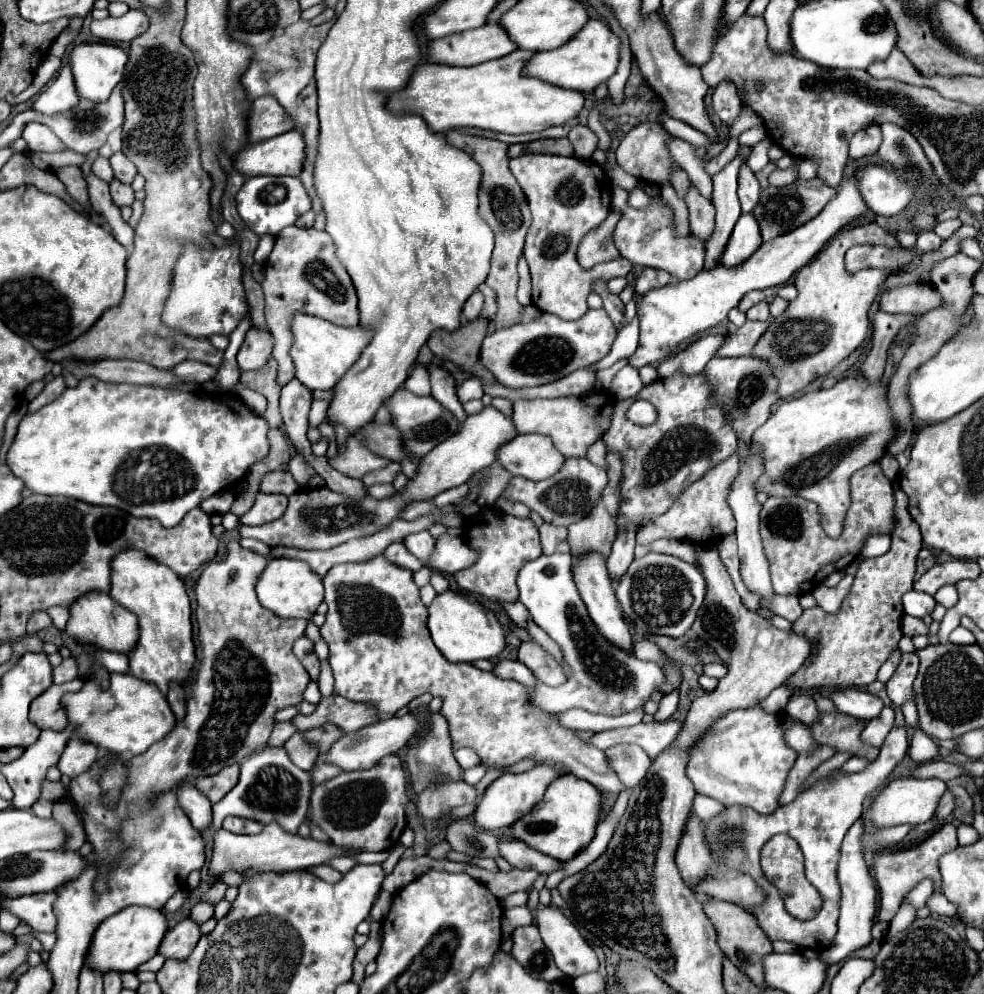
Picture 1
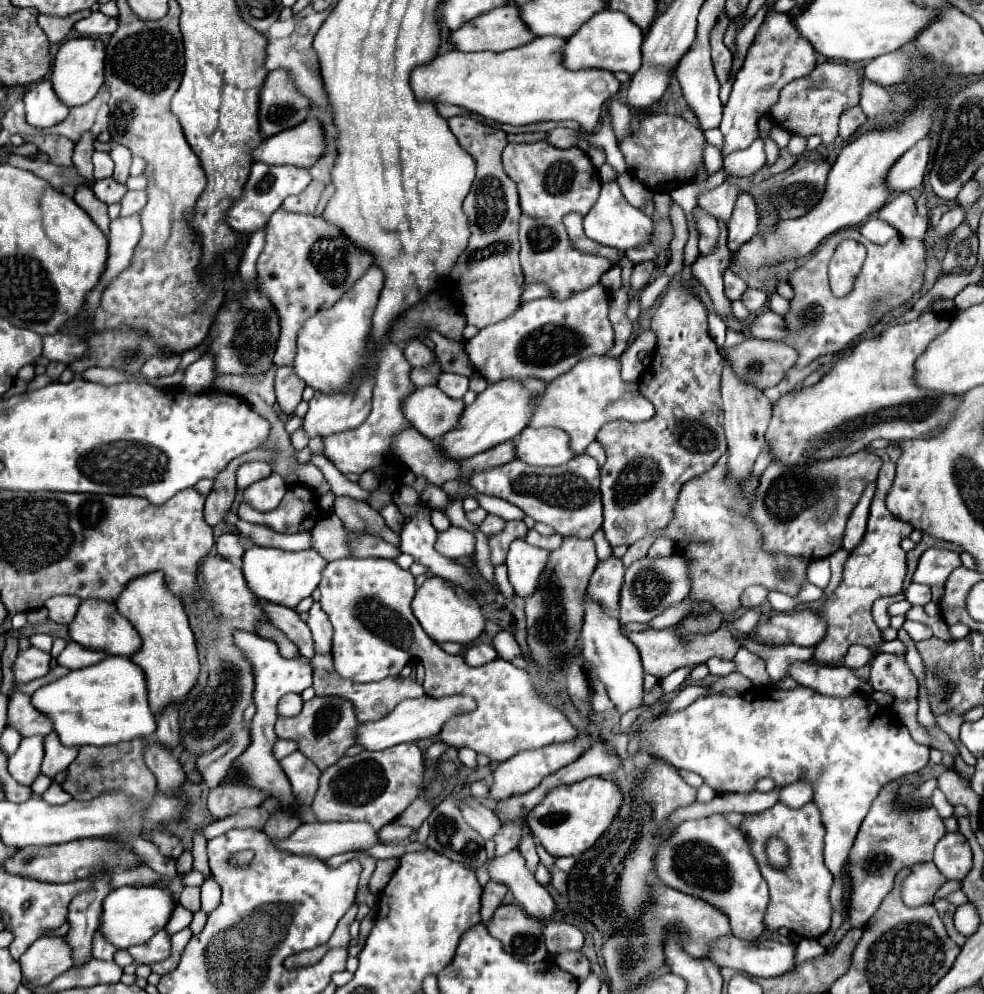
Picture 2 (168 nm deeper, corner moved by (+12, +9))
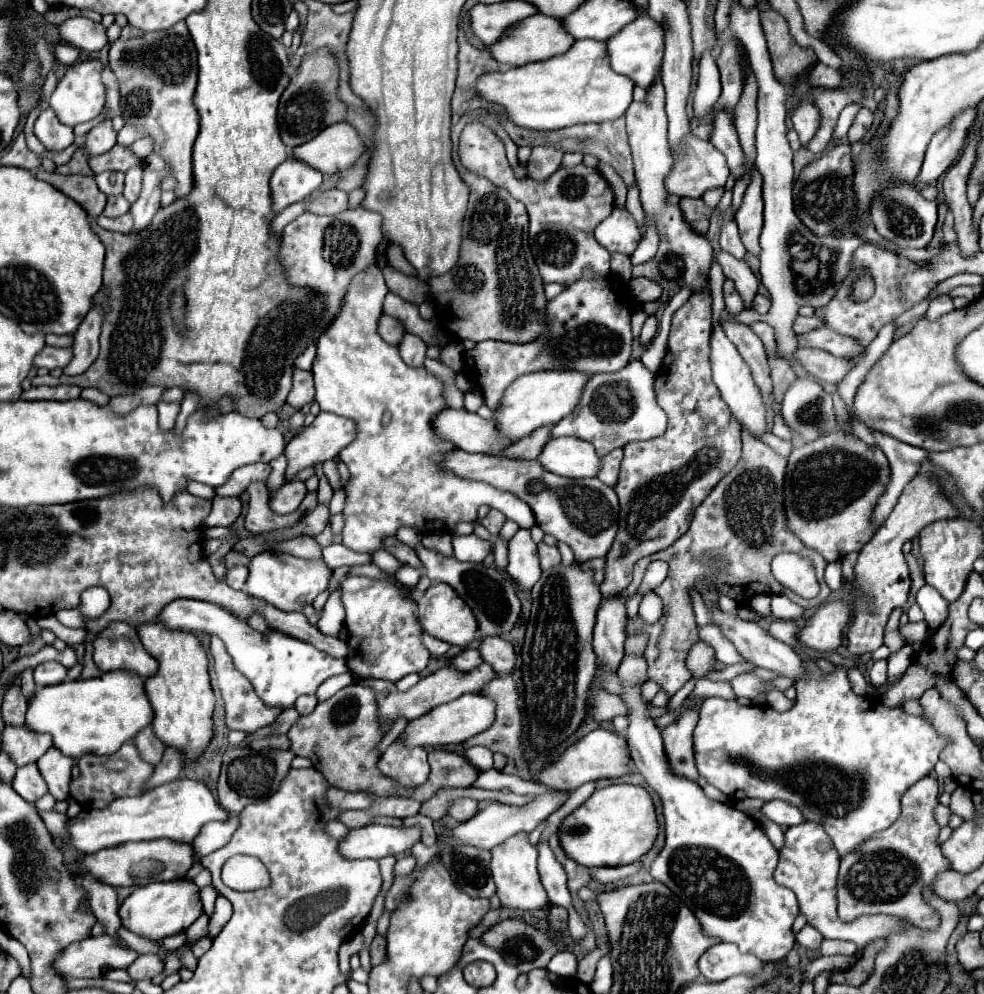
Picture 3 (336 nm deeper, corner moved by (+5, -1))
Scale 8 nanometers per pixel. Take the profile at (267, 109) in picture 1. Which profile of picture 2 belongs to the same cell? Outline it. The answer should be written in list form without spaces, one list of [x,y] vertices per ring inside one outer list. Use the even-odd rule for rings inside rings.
[[[269,71],[269,75],[265,77],[265,83],[259,91],[259,131],[261,131],[261,135],[269,137],[273,133],[279,133],[283,129],[289,129],[289,127],[305,121],[307,119],[305,107],[309,113],[307,97],[303,97],[303,95],[295,93],[295,89],[291,89],[291,79],[283,71]]]

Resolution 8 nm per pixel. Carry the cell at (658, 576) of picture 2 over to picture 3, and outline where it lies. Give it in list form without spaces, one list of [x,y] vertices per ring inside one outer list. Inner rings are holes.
[[[654,591],[644,595],[644,599],[640,603],[640,615],[648,623],[656,623],[658,617],[662,615],[662,599]]]

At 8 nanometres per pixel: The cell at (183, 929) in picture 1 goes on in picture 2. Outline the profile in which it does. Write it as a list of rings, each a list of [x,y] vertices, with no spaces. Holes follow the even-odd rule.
[[[161,929],[157,935],[153,935],[145,945],[129,947],[127,949],[131,957],[135,959],[137,965],[141,963],[155,963],[155,961],[165,961],[171,955],[171,935]]]

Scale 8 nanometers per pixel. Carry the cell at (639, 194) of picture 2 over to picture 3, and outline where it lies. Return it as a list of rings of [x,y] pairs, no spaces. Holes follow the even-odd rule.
[[[646,219],[646,225],[648,225],[646,237],[640,241],[640,245],[636,247],[636,251],[632,253],[632,265],[646,263],[646,261],[650,261],[656,255],[656,249],[658,249],[658,233],[654,233],[654,227],[652,227],[652,223],[648,219]]]

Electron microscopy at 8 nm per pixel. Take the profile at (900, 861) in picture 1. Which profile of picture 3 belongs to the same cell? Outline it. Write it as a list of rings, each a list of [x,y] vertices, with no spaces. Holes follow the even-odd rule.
[[[924,777],[920,779],[914,787],[910,787],[904,797],[902,797],[902,813],[894,821],[892,827],[886,831],[880,831],[872,835],[868,841],[860,843],[856,849],[852,849],[848,855],[842,857],[840,863],[840,873],[838,873],[838,917],[842,921],[852,921],[860,915],[874,915],[874,913],[886,913],[886,915],[896,915],[896,917],[906,917],[910,919],[916,927],[920,929],[936,929],[938,927],[938,913],[932,909],[924,897],[922,889],[932,889],[936,877],[944,871],[950,869],[950,861],[942,855],[936,839],[940,827],[934,821],[934,807],[938,805],[938,781],[934,777]]]

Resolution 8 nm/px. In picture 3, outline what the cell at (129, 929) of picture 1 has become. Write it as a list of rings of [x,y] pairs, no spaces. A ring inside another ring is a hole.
[[[174,879],[174,881],[158,881],[138,887],[126,901],[120,905],[122,925],[132,933],[146,937],[150,941],[164,939],[168,935],[176,935],[186,931],[198,917],[202,915],[200,889],[192,879]]]

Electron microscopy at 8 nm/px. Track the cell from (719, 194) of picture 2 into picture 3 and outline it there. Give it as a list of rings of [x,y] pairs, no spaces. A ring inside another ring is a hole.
[[[726,219],[724,225],[722,225],[722,235],[720,235],[720,247],[722,251],[730,253],[732,257],[736,259],[744,259],[746,255],[746,249],[740,241],[740,235],[738,235],[738,227],[736,227],[736,221],[734,219]]]

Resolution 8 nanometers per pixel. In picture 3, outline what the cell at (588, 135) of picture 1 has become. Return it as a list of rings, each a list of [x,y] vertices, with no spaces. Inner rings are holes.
[[[534,147],[528,161],[530,179],[544,181],[546,177],[550,177],[560,167],[562,155],[562,151],[554,151],[552,147]]]

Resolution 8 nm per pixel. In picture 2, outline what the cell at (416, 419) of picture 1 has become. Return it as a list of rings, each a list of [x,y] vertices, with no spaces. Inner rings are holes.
[[[437,385],[417,387],[403,399],[405,419],[427,439],[435,441],[453,429],[465,403],[447,397]]]

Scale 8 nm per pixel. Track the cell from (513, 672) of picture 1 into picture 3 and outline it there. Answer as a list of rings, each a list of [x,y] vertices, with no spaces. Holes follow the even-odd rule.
[[[470,647],[466,651],[462,651],[460,655],[456,655],[456,657],[450,659],[450,667],[458,669],[458,671],[472,671],[480,663],[482,663],[482,657],[478,655],[476,649],[470,649]]]

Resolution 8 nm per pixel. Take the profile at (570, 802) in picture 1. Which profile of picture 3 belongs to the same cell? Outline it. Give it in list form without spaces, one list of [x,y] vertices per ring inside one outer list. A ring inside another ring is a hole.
[[[618,783],[596,789],[584,805],[562,821],[558,833],[564,851],[580,865],[590,869],[618,867],[640,861],[652,849],[658,837],[658,821],[652,797],[644,787]]]

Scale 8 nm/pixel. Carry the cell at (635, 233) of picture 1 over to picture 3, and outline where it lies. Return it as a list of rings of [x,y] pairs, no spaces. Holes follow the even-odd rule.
[[[614,209],[608,219],[596,227],[596,239],[610,253],[632,255],[640,243],[640,231],[634,223],[634,217],[626,209]]]

